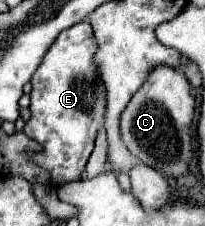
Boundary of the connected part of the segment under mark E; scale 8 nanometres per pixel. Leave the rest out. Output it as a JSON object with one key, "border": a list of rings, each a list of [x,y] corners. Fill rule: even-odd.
{"border":[[[81,21],[69,29],[65,29],[55,43],[49,47],[49,51],[45,53],[43,63],[39,65],[39,69],[35,71],[35,75],[31,77],[31,119],[25,123],[25,135],[35,139],[37,143],[43,145],[43,151],[35,155],[33,163],[37,163],[39,167],[43,167],[45,171],[51,173],[51,179],[59,179],[59,183],[69,183],[69,181],[77,181],[83,171],[85,171],[85,163],[93,151],[93,143],[97,137],[97,131],[103,127],[103,119],[105,119],[105,111],[107,111],[107,91],[103,81],[99,79],[97,73],[97,65],[93,61],[97,53],[97,43],[93,37],[93,29],[89,21]]]}

